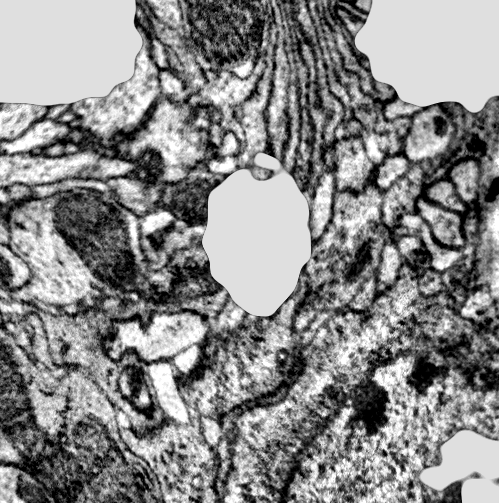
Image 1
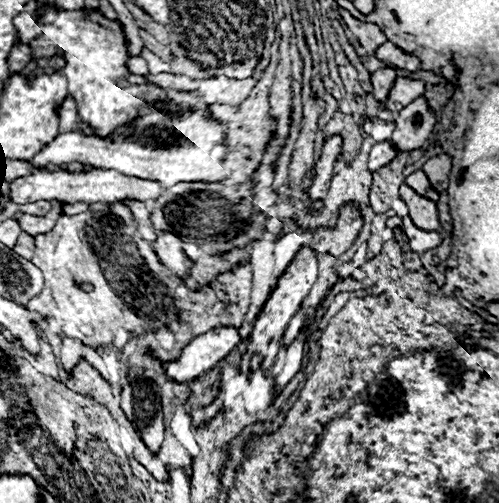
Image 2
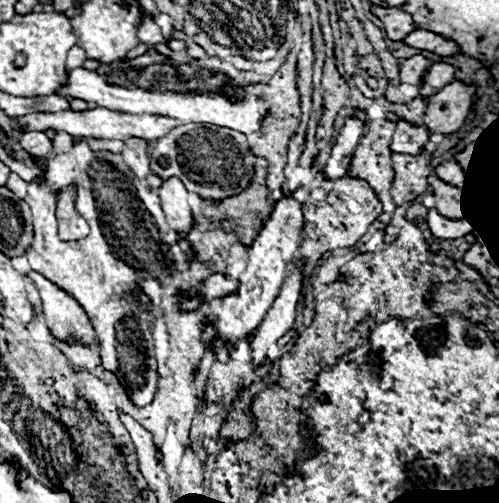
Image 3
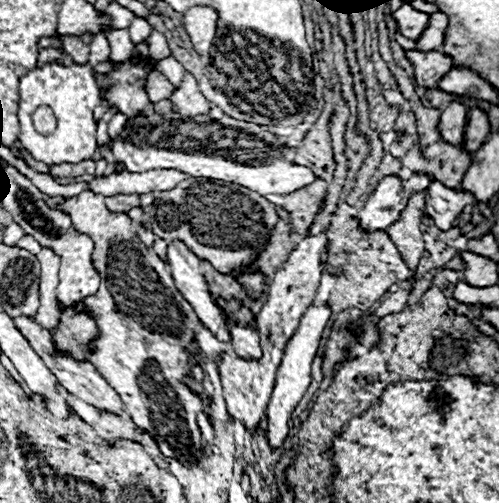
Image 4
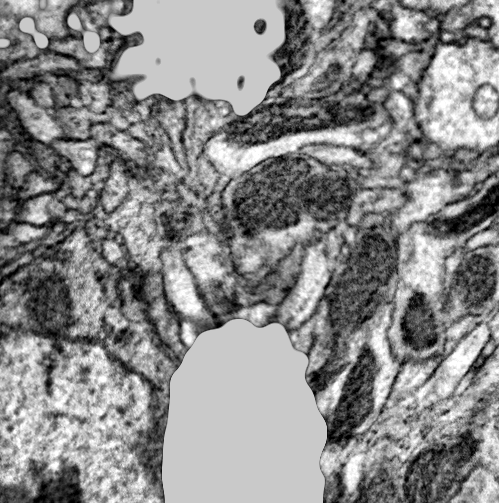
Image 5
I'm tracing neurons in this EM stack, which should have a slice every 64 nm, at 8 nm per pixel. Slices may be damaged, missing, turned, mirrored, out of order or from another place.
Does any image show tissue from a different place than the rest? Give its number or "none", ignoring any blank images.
none

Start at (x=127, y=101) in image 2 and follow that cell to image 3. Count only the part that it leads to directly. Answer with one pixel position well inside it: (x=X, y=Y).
(x=107, y=27)

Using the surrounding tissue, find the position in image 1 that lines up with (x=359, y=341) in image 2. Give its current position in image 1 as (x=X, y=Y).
(x=350, y=349)

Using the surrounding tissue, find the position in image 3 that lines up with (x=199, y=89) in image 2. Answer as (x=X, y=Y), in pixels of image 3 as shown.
(x=219, y=60)

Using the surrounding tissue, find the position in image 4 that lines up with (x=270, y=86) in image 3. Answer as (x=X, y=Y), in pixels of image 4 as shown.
(x=287, y=146)

